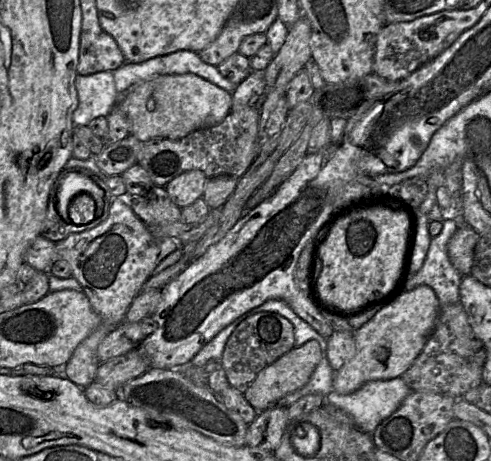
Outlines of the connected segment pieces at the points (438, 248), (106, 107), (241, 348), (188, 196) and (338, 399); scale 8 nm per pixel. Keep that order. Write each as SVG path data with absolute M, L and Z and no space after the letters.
M454 219L444 220L442 231L431 240L423 266L406 281L407 290L420 285L432 288L441 307L459 301L463 276L453 267L447 254L448 242L457 229L458 223Z
M112 72L77 75L75 85L78 106L73 113L73 122L76 127L88 127L96 118L107 118L119 100Z
M260 312L243 320L230 335L219 360L229 385L244 393L258 373L295 348L294 327L274 312Z
M189 170L171 180L165 189L171 201L182 209L202 198L207 180L201 170Z
M402 377L370 381L350 394L332 391L325 403L346 412L360 430L372 434L412 392Z

